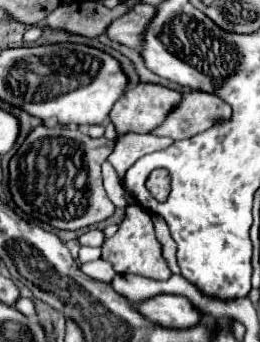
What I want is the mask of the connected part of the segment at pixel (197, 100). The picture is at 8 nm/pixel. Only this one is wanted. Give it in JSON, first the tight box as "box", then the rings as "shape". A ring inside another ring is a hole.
{"box":[150,92,230,140],"shape":[[[182,92],[180,104],[150,134],[184,140],[188,134],[198,134],[214,126],[214,118],[230,118],[230,112],[230,106],[212,94]]]}

